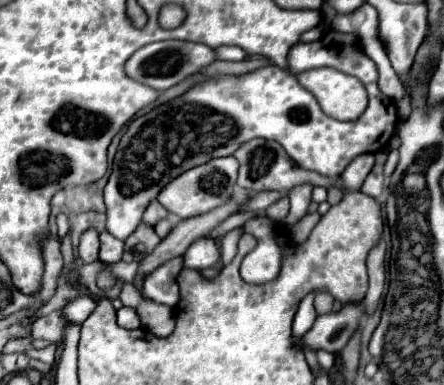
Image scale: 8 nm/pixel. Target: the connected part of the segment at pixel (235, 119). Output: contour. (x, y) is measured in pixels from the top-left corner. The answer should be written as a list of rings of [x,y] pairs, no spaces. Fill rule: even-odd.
[[[329,32],[321,40],[308,44],[294,44],[288,52],[286,68],[268,64],[242,76],[212,76],[192,86],[176,100],[134,118],[120,138],[112,174],[104,188],[104,202],[108,208],[106,230],[114,236],[132,234],[150,200],[156,198],[170,180],[212,158],[230,156],[242,142],[252,138],[276,140],[298,166],[320,172],[322,176],[340,176],[354,156],[362,152],[376,154],[386,148],[398,122],[396,102],[378,90],[376,66],[360,48],[358,36],[331,34],[337,33]],[[320,66],[332,66],[344,74],[356,76],[366,86],[368,108],[358,120],[340,122],[326,116],[316,98],[298,84],[298,72]]]

